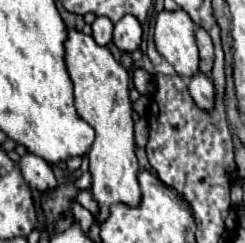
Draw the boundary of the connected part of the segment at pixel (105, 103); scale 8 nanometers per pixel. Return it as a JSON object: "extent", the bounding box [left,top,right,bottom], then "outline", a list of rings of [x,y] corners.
{"extent":[65,30,141,224],"outline":[[[69,30],[65,42],[65,62],[73,82],[73,96],[77,114],[95,130],[95,142],[91,144],[89,172],[91,172],[91,196],[99,206],[99,224],[109,218],[109,208],[115,204],[127,204],[131,208],[141,202],[139,188],[139,162],[135,156],[135,138],[133,138],[133,108],[129,100],[129,74],[113,58],[113,54],[95,44],[95,40],[83,32]]]}

